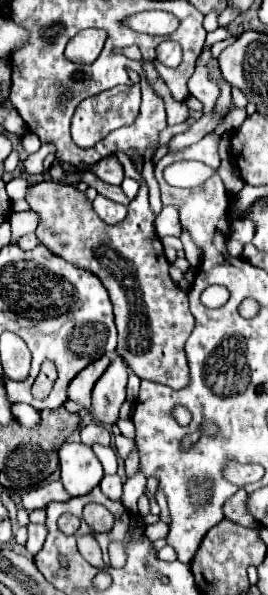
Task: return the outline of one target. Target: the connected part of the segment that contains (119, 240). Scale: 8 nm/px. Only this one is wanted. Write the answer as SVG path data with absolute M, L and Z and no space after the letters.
M45 180L33 184L27 202L39 214L39 228L35 232L39 242L63 260L93 272L107 288L119 330L117 352L127 360L129 368L143 380L147 378L173 390L185 388L191 376L183 346L195 320L189 312L187 294L169 276L169 262L153 226L155 214L149 208L147 188L139 188L125 220L113 226L105 224L85 194L67 182Z

